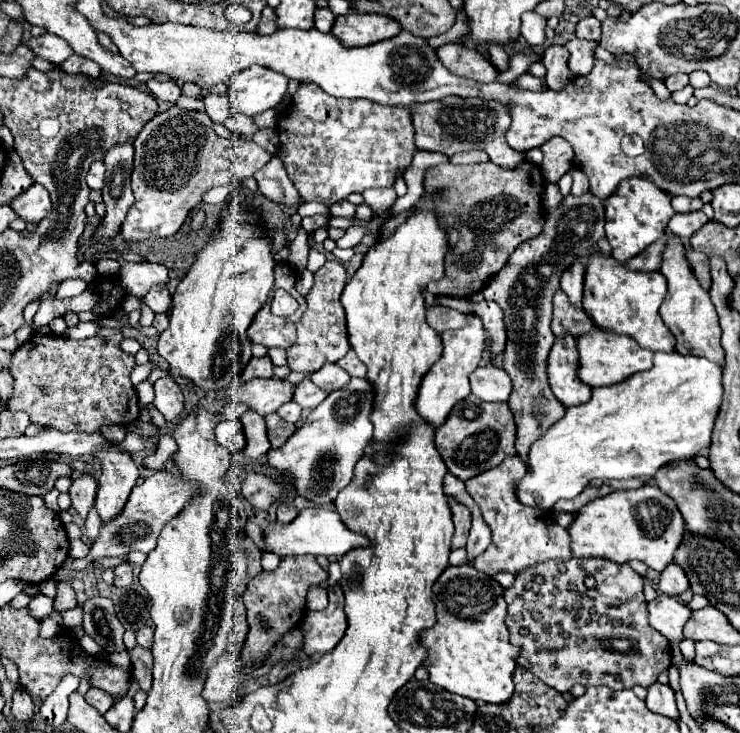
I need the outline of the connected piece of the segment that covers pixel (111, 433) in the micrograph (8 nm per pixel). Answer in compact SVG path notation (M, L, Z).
M103 426L101 428L101 434L107 438L107 440L111 440L111 442L123 442L123 438L125 438L125 434L127 434L127 428L125 426Z

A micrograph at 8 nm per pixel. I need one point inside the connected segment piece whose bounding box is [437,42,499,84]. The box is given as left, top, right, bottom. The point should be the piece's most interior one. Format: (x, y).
(461, 61)

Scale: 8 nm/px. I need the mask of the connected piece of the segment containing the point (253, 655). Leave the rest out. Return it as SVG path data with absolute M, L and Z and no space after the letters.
M285 556L281 558L281 564L271 572L257 574L243 594L243 602L247 608L247 622L249 622L249 634L243 644L241 662L243 670L253 668L261 664L261 660L267 656L271 646L275 646L285 632L299 628L305 616L305 596L311 586L323 584L329 574L317 564L315 556Z

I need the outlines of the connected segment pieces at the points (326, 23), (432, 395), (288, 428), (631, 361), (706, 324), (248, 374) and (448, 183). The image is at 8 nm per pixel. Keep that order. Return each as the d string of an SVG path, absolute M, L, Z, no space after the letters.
M319 8L315 12L315 28L319 32L331 32L333 22L335 22L335 16L333 16L333 12L329 8Z
M475 314L469 318L469 326L457 332L443 334L443 354L433 364L433 368L423 376L417 398L415 398L415 410L435 430L443 426L443 420L449 416L451 408L471 392L469 374L479 366L483 348L485 348L485 330L481 326L481 320Z
M273 412L271 416L265 416L267 428L269 428L269 442L273 448L281 448L287 438L297 430L295 424L287 424L277 412Z
M593 328L591 332L579 336L577 340L577 350L579 350L579 378L589 384L589 386L611 386L627 380L635 372L649 370L653 366L653 352L641 348L631 336L619 336L615 332L603 330L603 328Z
M671 234L667 236L667 244L663 248L663 264L659 272L667 278L669 282L669 292L667 298L661 304L661 318L667 324L667 328L675 334L677 346L675 350L681 354L695 354L695 356L705 356L713 362L723 364L723 348L721 348L721 328L719 328L719 318L715 312L715 306L711 302L711 296L705 288L701 288L699 280L695 280L695 272L687 260L687 250L685 244L679 236Z
M269 356L263 358L251 358L247 368L243 370L243 380L253 380L253 378L271 378L273 376L273 362Z
M529 160L515 168L499 168L491 162L475 166L439 164L425 174L425 192L431 194L435 188L443 190L437 210L451 244L445 256L445 278L427 286L435 296L471 298L481 292L507 264L513 250L543 230L545 180L541 168Z

